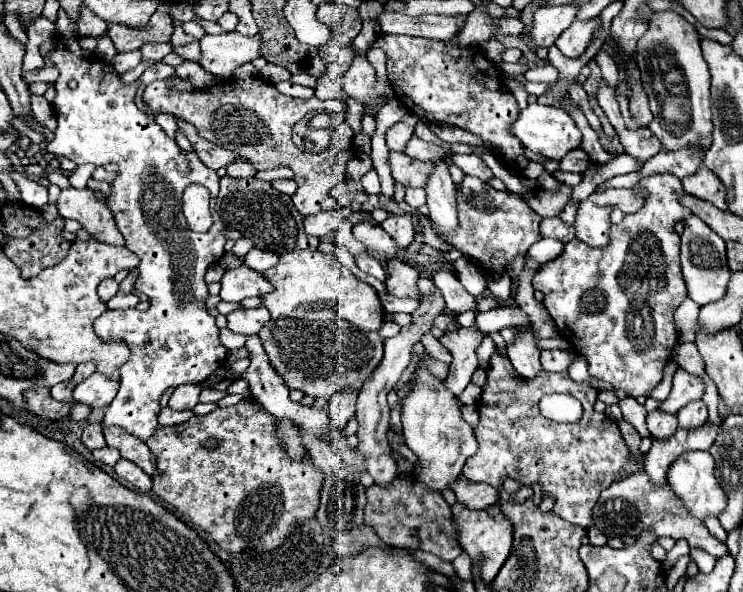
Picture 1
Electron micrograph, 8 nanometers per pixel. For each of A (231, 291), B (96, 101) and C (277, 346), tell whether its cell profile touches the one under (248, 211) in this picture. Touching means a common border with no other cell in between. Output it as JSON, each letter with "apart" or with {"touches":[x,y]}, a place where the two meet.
{"A":"apart","B":{"touches":[215,209]},"C":{"touches":[297,248]}}

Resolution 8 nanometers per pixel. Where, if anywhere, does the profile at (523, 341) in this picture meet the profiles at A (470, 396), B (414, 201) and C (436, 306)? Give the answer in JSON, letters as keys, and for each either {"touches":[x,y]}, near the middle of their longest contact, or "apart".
{"A":"apart","B":"apart","C":"apart"}

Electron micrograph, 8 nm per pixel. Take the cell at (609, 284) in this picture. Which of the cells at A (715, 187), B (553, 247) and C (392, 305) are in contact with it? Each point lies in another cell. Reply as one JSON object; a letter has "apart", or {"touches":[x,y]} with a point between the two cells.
{"A":{"touches":[681,185]},"B":{"touches":[556,258]},"C":"apart"}

